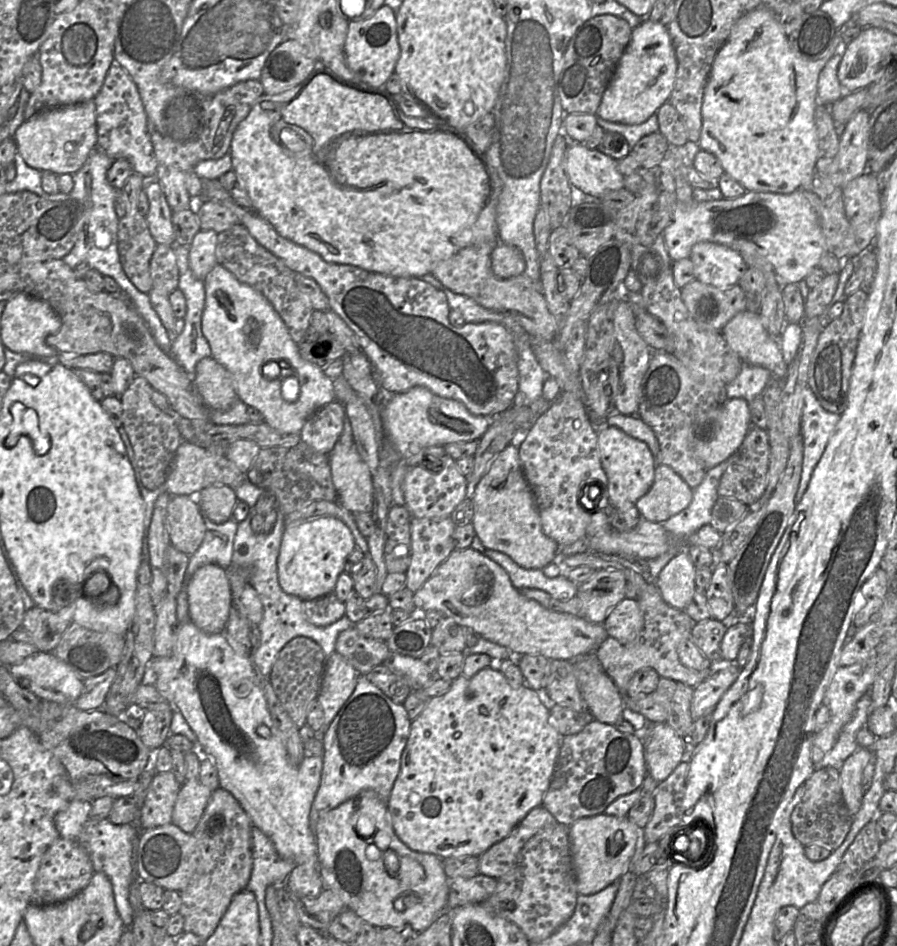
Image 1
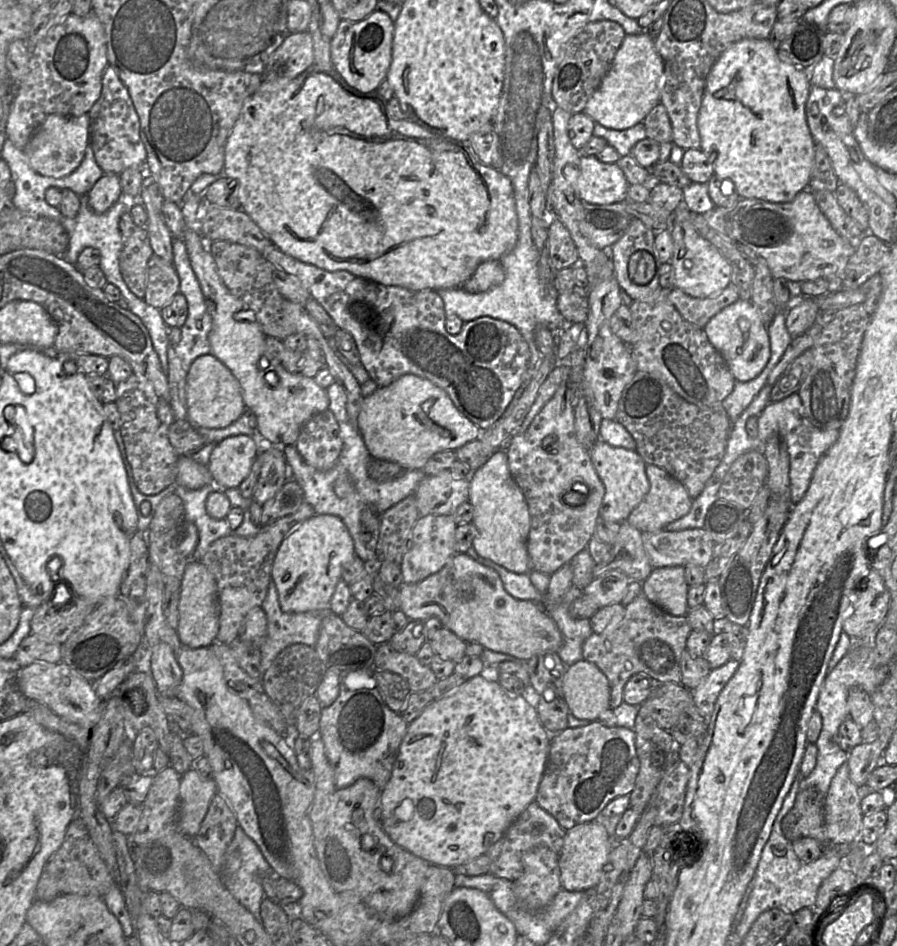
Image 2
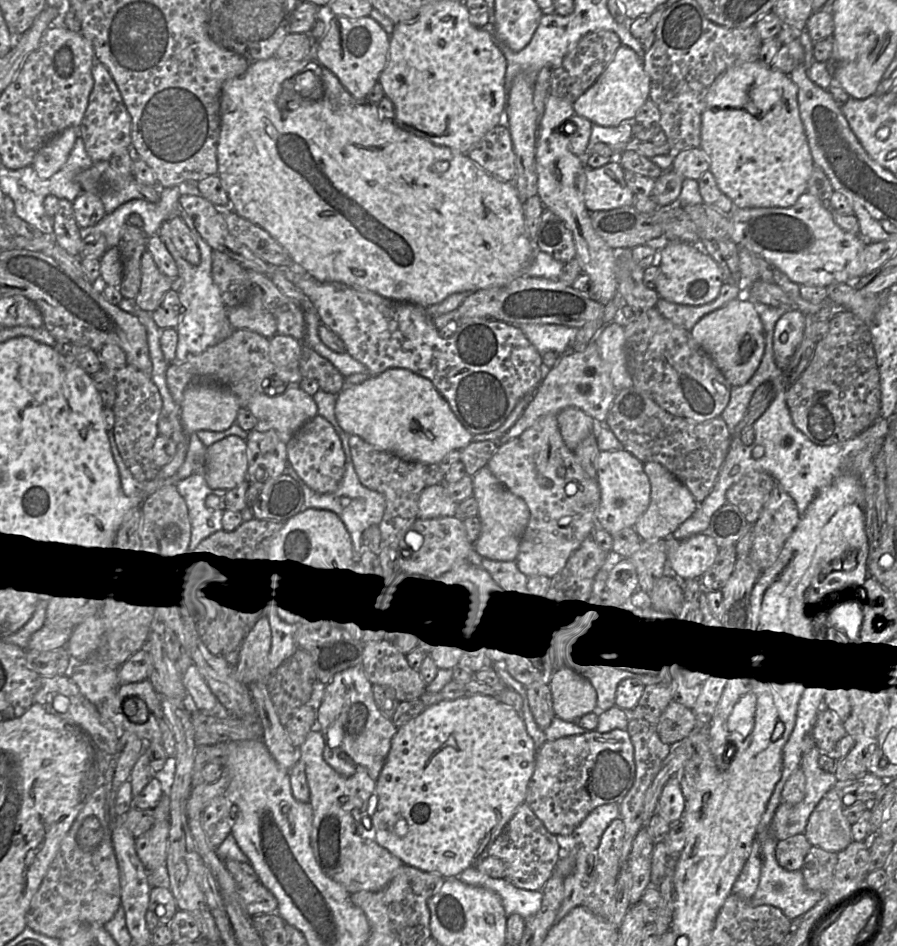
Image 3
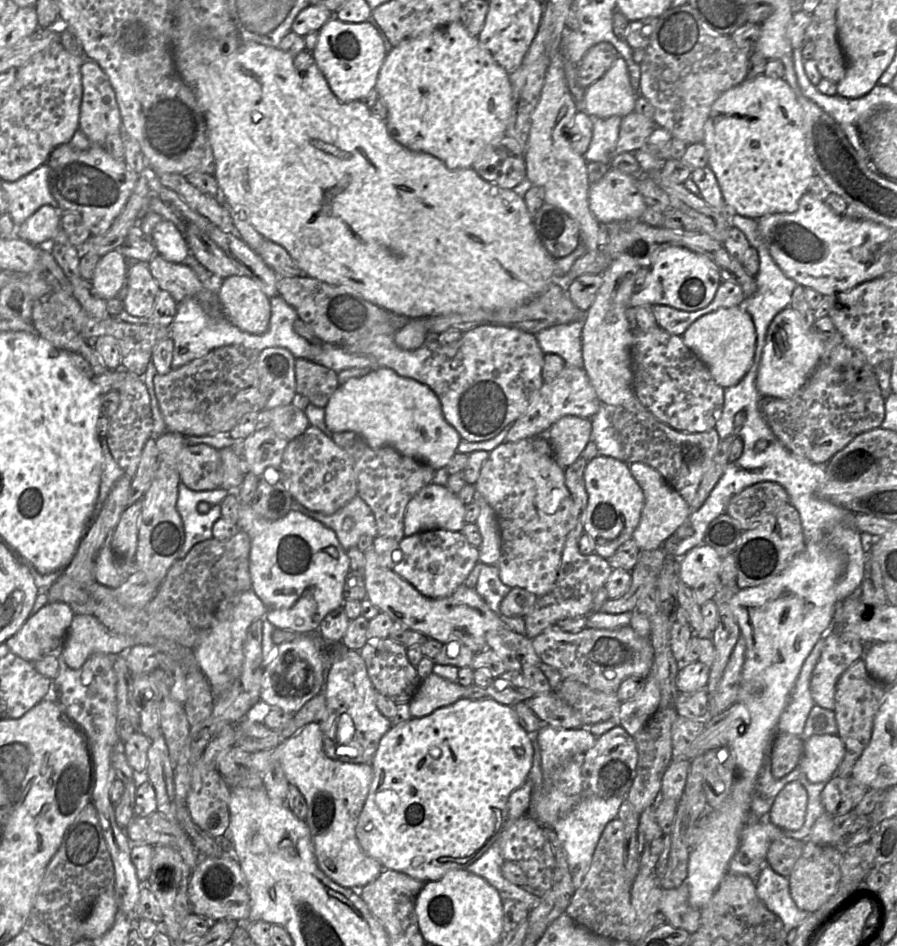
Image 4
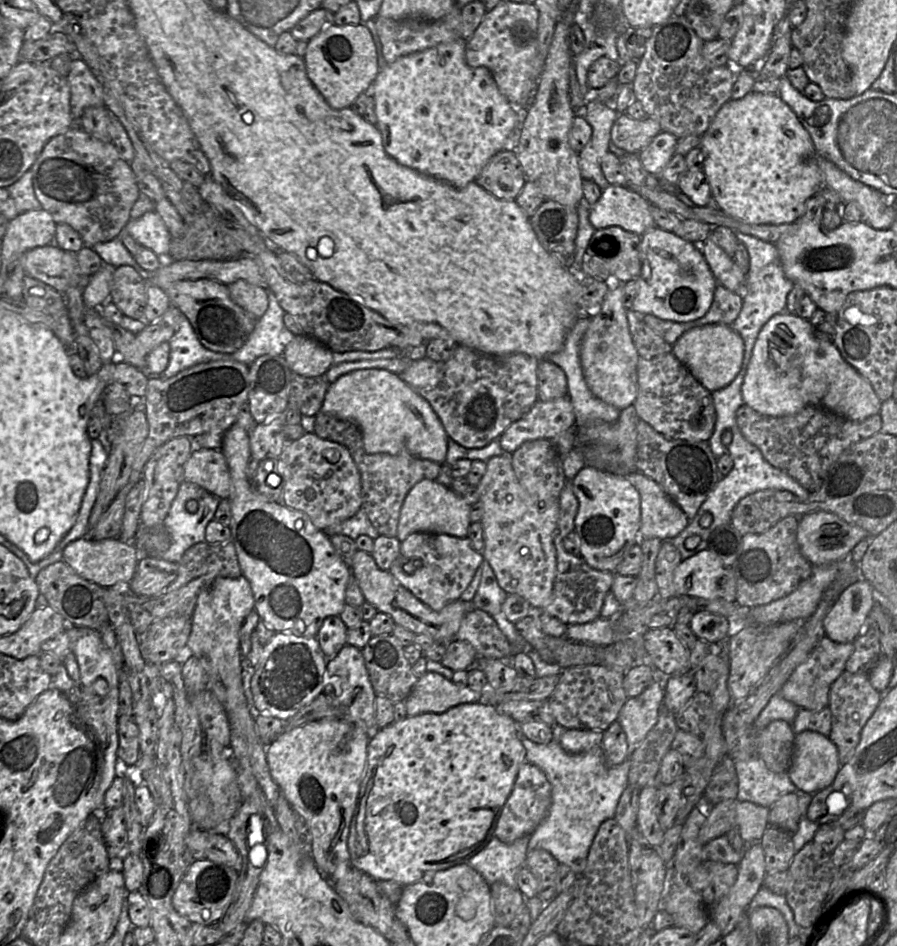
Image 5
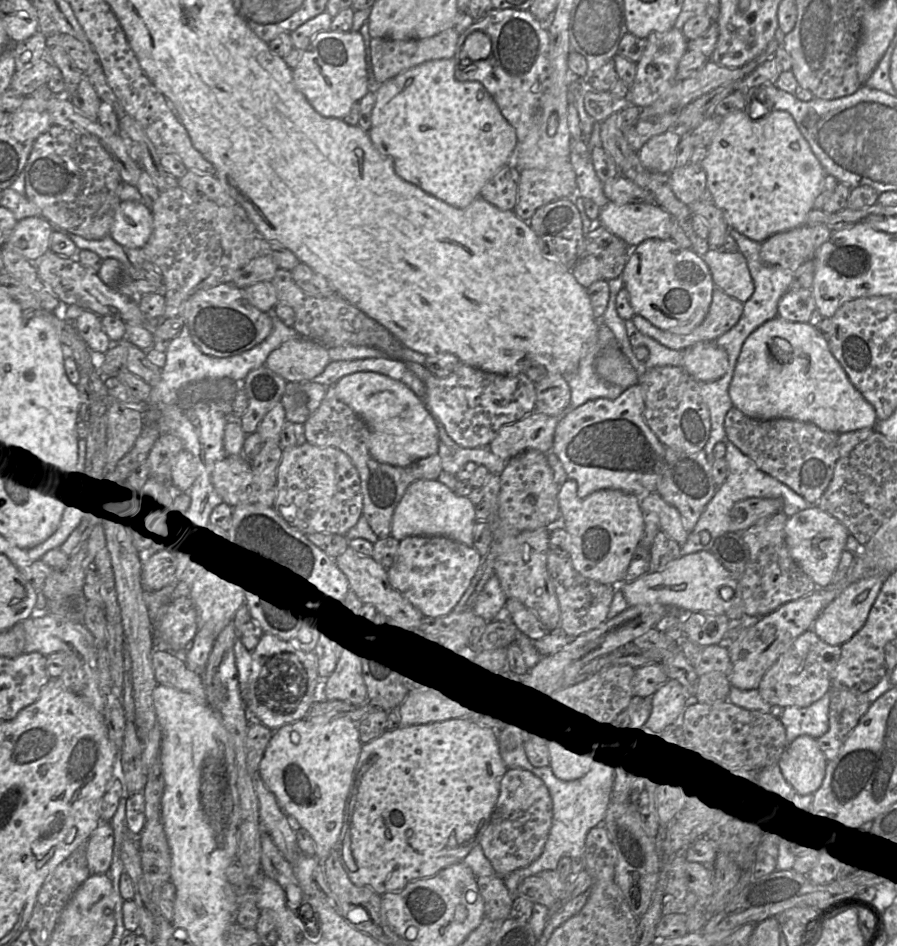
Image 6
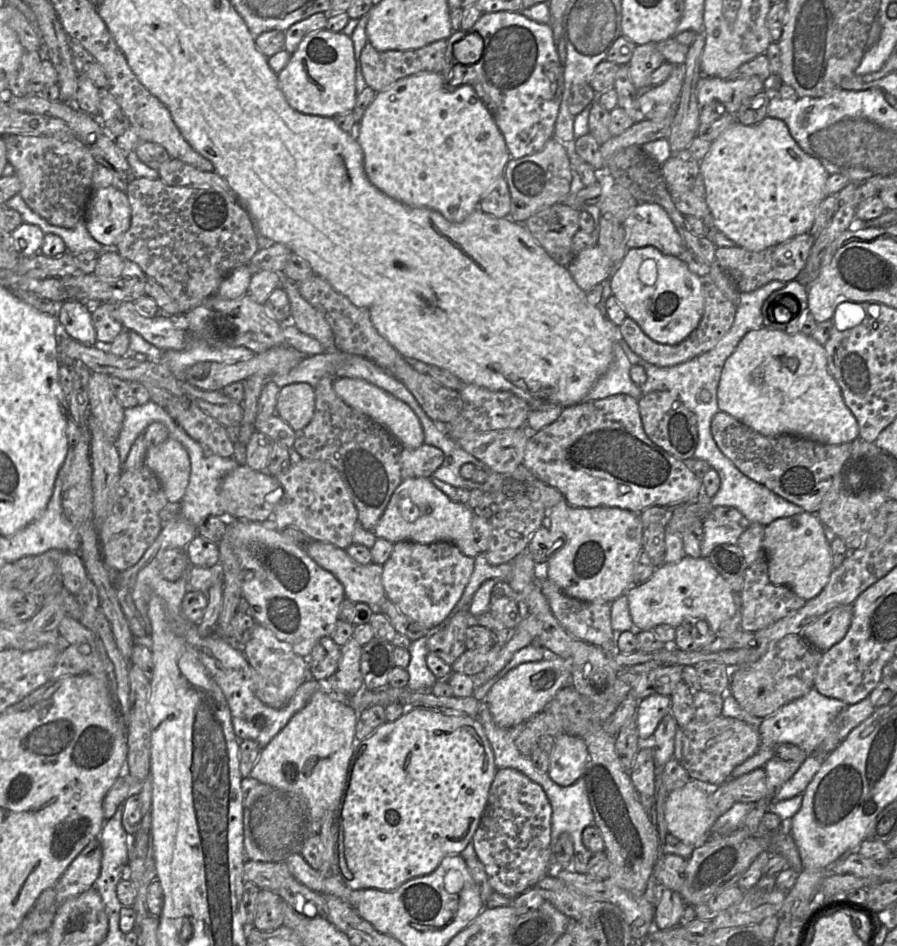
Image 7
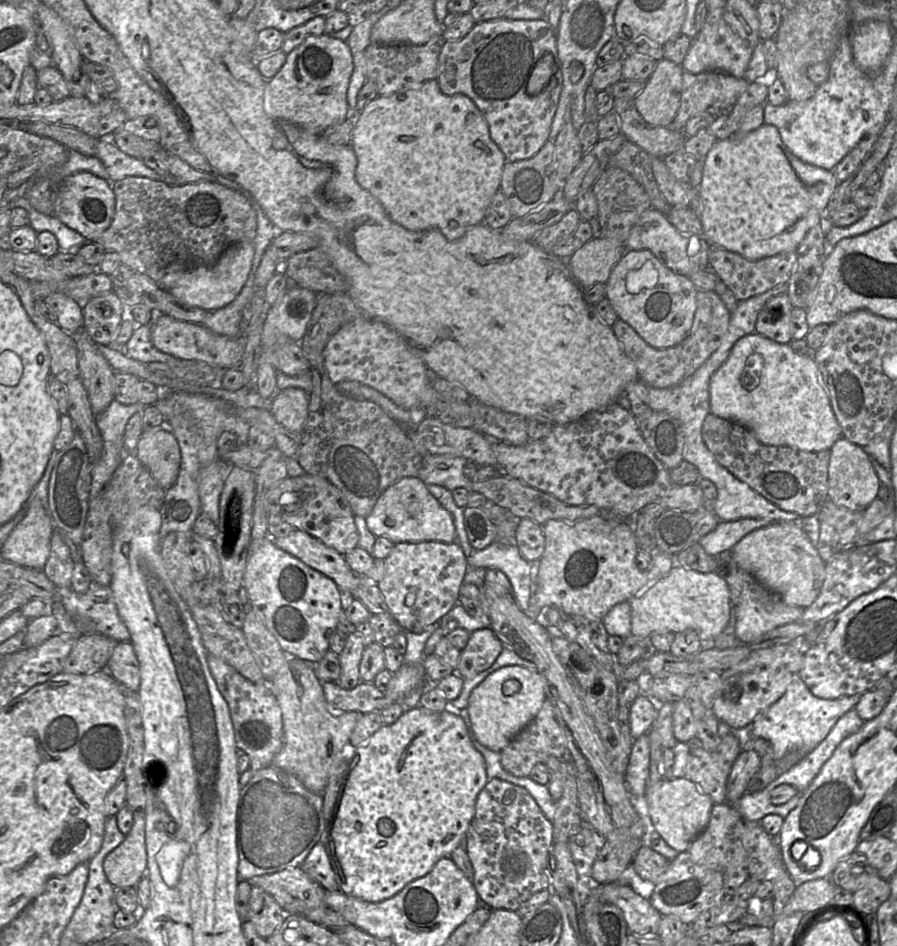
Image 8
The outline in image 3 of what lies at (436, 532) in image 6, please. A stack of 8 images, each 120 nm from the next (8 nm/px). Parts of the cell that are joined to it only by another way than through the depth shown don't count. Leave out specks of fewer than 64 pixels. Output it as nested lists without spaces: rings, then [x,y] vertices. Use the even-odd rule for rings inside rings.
[[[443,483],[425,487],[419,498],[418,519],[452,517],[456,515],[457,507]]]

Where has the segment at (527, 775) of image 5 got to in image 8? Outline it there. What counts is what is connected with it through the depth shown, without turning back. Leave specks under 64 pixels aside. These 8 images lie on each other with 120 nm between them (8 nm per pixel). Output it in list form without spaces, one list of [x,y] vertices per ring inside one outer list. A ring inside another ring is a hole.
[[[491,778],[478,794],[465,842],[473,867],[472,883],[480,903],[490,909],[517,911],[530,896],[551,888],[548,863],[553,825],[527,789]]]

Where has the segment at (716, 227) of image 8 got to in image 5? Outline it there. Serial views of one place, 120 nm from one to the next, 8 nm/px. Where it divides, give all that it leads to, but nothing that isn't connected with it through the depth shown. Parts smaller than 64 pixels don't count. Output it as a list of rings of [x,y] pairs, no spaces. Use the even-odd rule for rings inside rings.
[[[749,92],[741,99],[728,100],[716,113],[701,137],[705,154],[703,172],[720,209],[748,224],[793,223],[803,216],[809,198],[820,191],[824,176],[809,132],[795,112],[778,94]]]

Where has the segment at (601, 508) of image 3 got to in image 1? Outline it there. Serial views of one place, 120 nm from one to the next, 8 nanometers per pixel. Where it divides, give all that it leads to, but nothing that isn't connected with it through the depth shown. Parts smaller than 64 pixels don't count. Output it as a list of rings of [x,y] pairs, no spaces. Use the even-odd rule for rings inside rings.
[[[606,425],[598,430],[598,448],[601,465],[608,478],[609,500],[615,509],[629,508],[644,496],[655,478],[658,465],[648,445],[627,435],[615,426]]]

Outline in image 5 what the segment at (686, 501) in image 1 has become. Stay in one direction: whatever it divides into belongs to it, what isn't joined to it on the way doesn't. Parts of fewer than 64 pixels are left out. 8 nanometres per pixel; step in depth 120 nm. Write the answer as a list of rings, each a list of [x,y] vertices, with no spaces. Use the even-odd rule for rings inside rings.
[[[638,470],[625,477],[640,495],[639,540],[646,538],[669,540],[687,526],[689,519],[685,512],[657,482]]]

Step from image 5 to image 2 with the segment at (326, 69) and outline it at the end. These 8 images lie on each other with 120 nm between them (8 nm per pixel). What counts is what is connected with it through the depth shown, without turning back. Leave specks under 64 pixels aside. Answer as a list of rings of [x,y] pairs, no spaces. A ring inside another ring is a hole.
[[[375,10],[365,19],[352,22],[341,19],[334,37],[330,40],[334,71],[352,88],[361,93],[377,90],[386,79],[392,62],[395,23],[389,15]]]

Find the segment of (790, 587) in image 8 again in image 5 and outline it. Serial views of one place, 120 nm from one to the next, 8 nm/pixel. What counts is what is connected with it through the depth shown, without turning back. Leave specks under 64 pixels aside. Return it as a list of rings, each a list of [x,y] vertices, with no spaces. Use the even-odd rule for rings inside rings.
[[[814,511],[799,517],[797,543],[803,556],[812,566],[843,560],[850,557],[854,546],[868,533],[861,527],[850,524],[838,515],[827,511]]]

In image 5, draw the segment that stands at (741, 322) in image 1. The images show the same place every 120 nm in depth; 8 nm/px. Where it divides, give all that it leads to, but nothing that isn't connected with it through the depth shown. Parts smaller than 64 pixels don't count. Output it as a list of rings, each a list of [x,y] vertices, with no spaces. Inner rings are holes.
[[[706,324],[686,331],[673,345],[672,353],[710,392],[729,385],[741,370],[744,341],[732,328],[723,324]]]

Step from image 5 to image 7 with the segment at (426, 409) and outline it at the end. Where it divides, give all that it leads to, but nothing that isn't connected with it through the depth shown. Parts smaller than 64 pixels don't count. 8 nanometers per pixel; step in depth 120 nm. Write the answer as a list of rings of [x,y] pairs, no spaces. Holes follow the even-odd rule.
[[[348,377],[334,379],[333,389],[347,405],[384,426],[404,447],[415,449],[424,444],[423,428],[415,412],[390,393],[365,380]]]

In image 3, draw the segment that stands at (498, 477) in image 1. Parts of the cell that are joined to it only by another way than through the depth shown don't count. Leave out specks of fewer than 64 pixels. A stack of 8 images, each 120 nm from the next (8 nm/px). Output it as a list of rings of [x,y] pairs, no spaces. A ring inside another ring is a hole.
[[[482,467],[472,476],[473,497],[478,504],[481,530],[474,544],[476,552],[484,559],[497,562],[515,562],[522,535],[527,527],[530,511],[526,502],[509,491],[489,470]]]

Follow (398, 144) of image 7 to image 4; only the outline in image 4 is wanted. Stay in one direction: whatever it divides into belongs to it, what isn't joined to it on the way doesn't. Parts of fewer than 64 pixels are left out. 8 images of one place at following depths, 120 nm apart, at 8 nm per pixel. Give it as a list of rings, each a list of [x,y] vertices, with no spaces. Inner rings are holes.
[[[458,21],[393,47],[375,89],[387,105],[385,122],[396,142],[440,159],[449,169],[462,169],[470,168],[491,142],[507,136],[512,111],[509,75]]]

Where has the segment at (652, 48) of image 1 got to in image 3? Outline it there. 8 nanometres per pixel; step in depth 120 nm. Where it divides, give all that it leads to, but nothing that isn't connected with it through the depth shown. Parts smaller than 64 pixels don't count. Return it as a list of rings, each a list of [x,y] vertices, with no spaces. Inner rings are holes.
[[[621,44],[596,82],[573,103],[574,113],[592,124],[618,126],[622,121],[632,120],[636,116],[649,99],[649,92],[649,77],[644,71],[642,58],[631,48]]]

